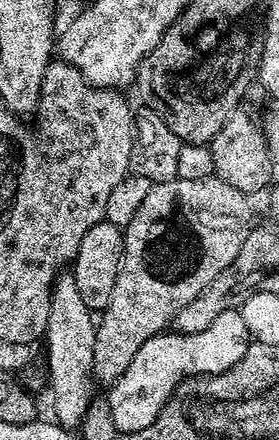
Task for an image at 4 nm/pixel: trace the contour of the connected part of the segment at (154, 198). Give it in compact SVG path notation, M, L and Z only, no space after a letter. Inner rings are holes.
M218 176L200 181L173 179L153 184L132 221L124 228L120 269L108 305L95 326L92 363L95 380L111 386L128 369L137 349L152 336L161 334L189 301L197 297L236 259L254 225L249 196Z

